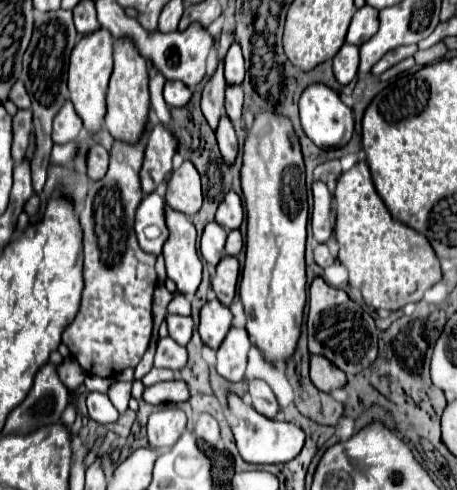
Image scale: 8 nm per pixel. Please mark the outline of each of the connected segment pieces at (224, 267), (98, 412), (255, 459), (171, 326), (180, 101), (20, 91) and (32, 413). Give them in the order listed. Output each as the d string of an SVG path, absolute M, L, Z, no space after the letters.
M225 256L219 262L217 272L211 280L211 288L223 306L229 306L233 302L237 292L237 280L239 280L239 260Z
M89 392L89 396L87 396L87 410L89 410L89 416L95 422L103 424L103 426L117 422L117 418L119 418L119 412L111 404L109 396L101 394L101 392Z
M229 396L229 408L237 418L237 424L233 426L233 434L235 434L237 448L239 448L245 462L251 462L251 464L285 464L285 462L297 458L299 452L303 450L305 432L297 424L277 422L277 420L265 418L253 406L245 404L237 396Z
M167 314L167 330L169 336L181 344L187 346L187 342L191 340L191 332L193 332L193 320L189 316L179 316L179 314Z
M167 82L165 90L163 90L163 96L165 96L165 102L169 106L183 108L191 100L193 92L185 84L181 84L181 82Z
M19 80L13 84L13 88L11 88L11 92L9 92L9 100L11 100L19 110L31 108L31 100L29 100L29 96L27 96L27 92L25 92L25 86L23 86Z
M45 364L37 376L27 398L9 414L3 428L3 436L19 434L27 436L43 426L61 420L63 410L69 404L69 390L61 384L53 364Z

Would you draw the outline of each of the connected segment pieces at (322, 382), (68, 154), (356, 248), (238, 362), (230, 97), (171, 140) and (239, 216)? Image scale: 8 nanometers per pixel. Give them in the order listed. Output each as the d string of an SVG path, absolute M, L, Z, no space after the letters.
M311 356L311 380L319 390L329 394L331 390L343 388L347 384L347 374L341 372L335 364L329 364L329 360Z
M69 142L69 144L63 144L63 146L53 146L51 150L51 164L63 164L67 166L69 160L73 160L73 152L77 152L77 142Z
M357 162L339 176L333 196L337 204L337 258L349 272L349 284L363 294L367 306L401 310L407 302L421 300L425 290L441 280L439 260L431 244L419 232L393 220L373 186L365 162Z
M231 328L229 336L223 340L217 350L217 372L229 382L241 382L245 378L247 352L251 348L249 336L245 330Z
M239 86L227 88L227 92L225 92L225 110L227 110L227 116L229 116L229 120L233 124L237 120L241 120L241 114L243 114L243 90Z
M157 122L149 132L149 142L145 148L145 160L141 168L141 188L145 194L155 192L155 188L173 170L173 156L177 152L179 140Z
M229 192L223 202L219 204L217 208L217 224L221 224L223 228L227 230L237 230L241 224L243 224L243 216L245 216L245 210L243 210L243 202L241 198L237 196L237 192Z

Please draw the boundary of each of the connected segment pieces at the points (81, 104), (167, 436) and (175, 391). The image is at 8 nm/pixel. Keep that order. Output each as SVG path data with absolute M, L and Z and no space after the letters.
M99 28L91 34L85 34L71 52L67 88L69 88L69 100L73 102L77 114L81 116L91 136L99 132L105 116L105 94L111 70L113 70L113 36L107 32L107 28Z
M167 408L153 412L147 422L147 434L149 434L149 444L153 450L167 450L171 448L181 434L185 432L185 412L179 408Z
M169 380L169 382L161 382L155 384L153 388L145 388L143 392L143 400L155 406L163 406L163 404L181 404L189 400L189 386L183 380Z

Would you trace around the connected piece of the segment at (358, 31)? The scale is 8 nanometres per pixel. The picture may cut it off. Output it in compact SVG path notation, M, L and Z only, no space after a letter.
M365 4L353 14L353 20L347 32L347 42L361 46L377 32L377 28L379 28L379 10Z

